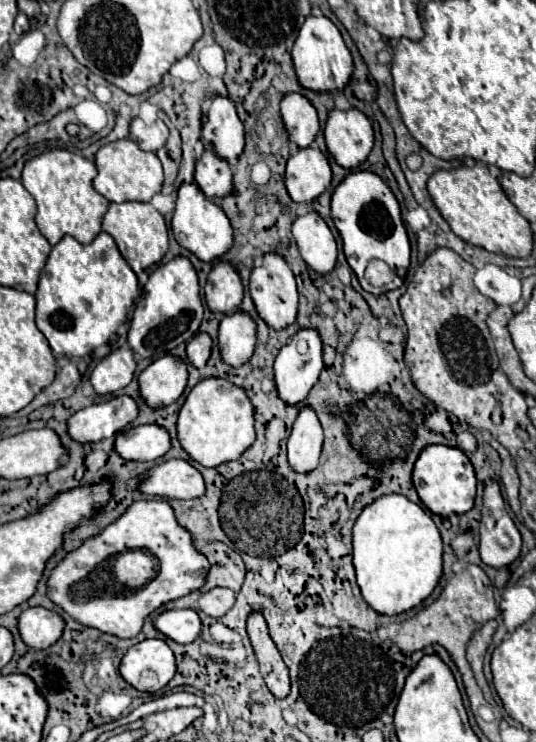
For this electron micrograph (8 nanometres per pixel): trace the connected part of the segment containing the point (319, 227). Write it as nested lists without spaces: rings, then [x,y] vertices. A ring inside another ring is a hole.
[[[317,212],[299,216],[293,222],[293,238],[297,242],[301,258],[311,270],[325,276],[335,268],[337,244],[329,226]]]

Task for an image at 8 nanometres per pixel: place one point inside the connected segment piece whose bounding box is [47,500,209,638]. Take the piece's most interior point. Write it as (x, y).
(150, 524)

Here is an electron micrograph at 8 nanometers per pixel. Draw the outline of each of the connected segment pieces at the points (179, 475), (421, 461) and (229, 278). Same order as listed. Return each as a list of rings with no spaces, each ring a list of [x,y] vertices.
[[[167,460],[139,476],[139,492],[169,500],[189,500],[205,494],[203,476],[185,460]]]
[[[437,444],[427,446],[415,462],[413,484],[421,502],[441,518],[449,518],[451,514],[465,514],[473,508],[477,478],[469,458],[459,448],[437,446]]]
[[[219,262],[209,272],[209,284],[205,284],[207,308],[215,314],[227,314],[235,310],[243,300],[243,284],[235,268],[227,262]]]

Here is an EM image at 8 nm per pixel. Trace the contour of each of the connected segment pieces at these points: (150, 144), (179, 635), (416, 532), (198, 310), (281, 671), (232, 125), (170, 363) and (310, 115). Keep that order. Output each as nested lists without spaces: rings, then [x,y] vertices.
[[[135,118],[131,122],[131,140],[139,144],[141,150],[155,152],[167,142],[169,130],[163,124],[163,120],[155,120],[153,124],[145,124],[141,118]]]
[[[163,610],[151,622],[161,634],[179,644],[189,644],[201,634],[201,620],[195,610]]]
[[[401,494],[377,498],[353,526],[353,566],[363,600],[379,614],[397,616],[419,606],[439,584],[443,544],[425,510]]]
[[[177,256],[171,262],[159,266],[147,280],[143,294],[135,306],[127,344],[135,350],[137,358],[159,358],[171,352],[175,346],[189,342],[203,320],[203,304],[199,296],[199,280],[189,258]]]
[[[251,614],[247,620],[247,632],[259,660],[261,674],[265,678],[267,688],[275,698],[285,698],[289,694],[289,670],[267,632],[267,624],[261,614]]]
[[[215,96],[209,110],[209,122],[203,126],[203,140],[211,144],[219,158],[235,164],[243,152],[243,134],[235,104],[229,98]]]
[[[163,356],[139,374],[139,398],[153,410],[169,406],[183,394],[187,376],[187,364],[183,360]]]
[[[287,94],[281,102],[281,118],[295,148],[309,148],[319,132],[315,108],[301,94]]]

